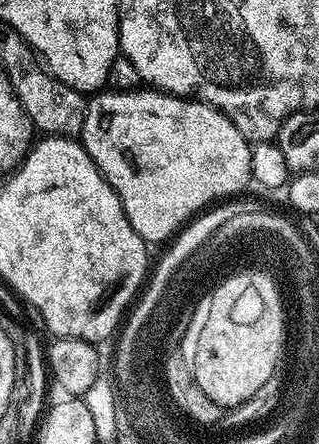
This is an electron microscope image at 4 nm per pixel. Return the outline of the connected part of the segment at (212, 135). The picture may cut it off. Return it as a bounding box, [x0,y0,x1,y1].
[79,88,253,244]

